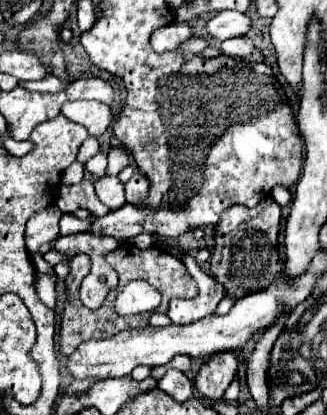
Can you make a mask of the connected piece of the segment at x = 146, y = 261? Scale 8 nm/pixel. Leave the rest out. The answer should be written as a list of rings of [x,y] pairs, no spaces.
[[[133,246],[133,252],[127,250],[127,248],[117,248],[117,250],[109,252],[105,258],[119,274],[119,290],[131,280],[145,280],[163,296],[161,306],[157,308],[157,312],[167,312],[171,298],[193,298],[193,296],[197,296],[197,284],[187,274],[185,264],[179,258],[171,256],[169,252],[163,252],[157,246],[151,246],[147,250],[141,250],[141,248]]]

